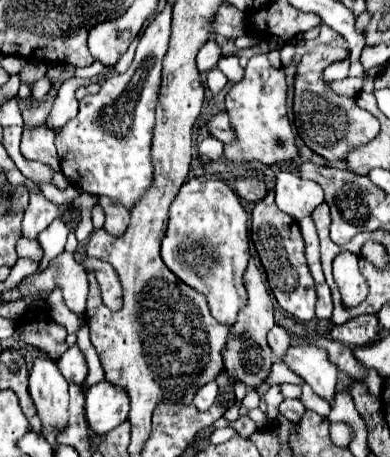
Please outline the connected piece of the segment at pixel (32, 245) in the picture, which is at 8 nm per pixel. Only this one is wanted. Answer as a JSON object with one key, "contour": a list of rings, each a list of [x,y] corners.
{"contour":[[[18,238],[16,242],[16,252],[20,258],[28,258],[28,260],[42,260],[44,250],[40,246],[38,240],[28,240],[28,238]]]}

